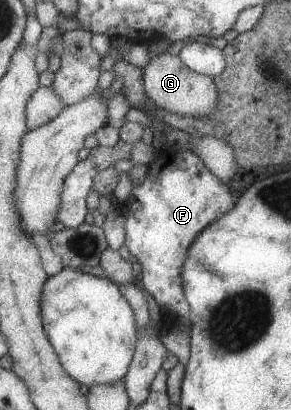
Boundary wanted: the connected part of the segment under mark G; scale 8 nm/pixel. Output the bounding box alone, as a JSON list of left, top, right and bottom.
[143,52,218,118]

